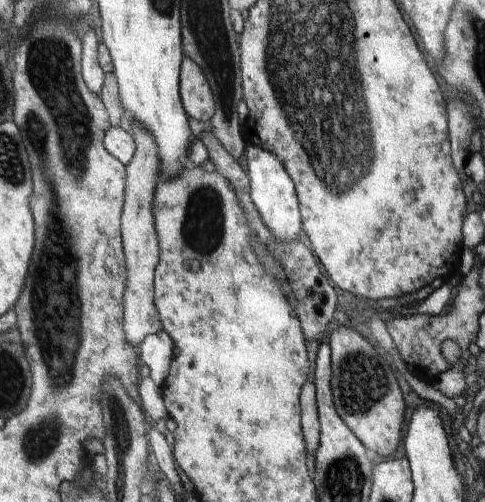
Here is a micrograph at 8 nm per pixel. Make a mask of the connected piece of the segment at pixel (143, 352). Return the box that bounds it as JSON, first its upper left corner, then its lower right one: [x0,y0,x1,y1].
[136,330,174,388]

